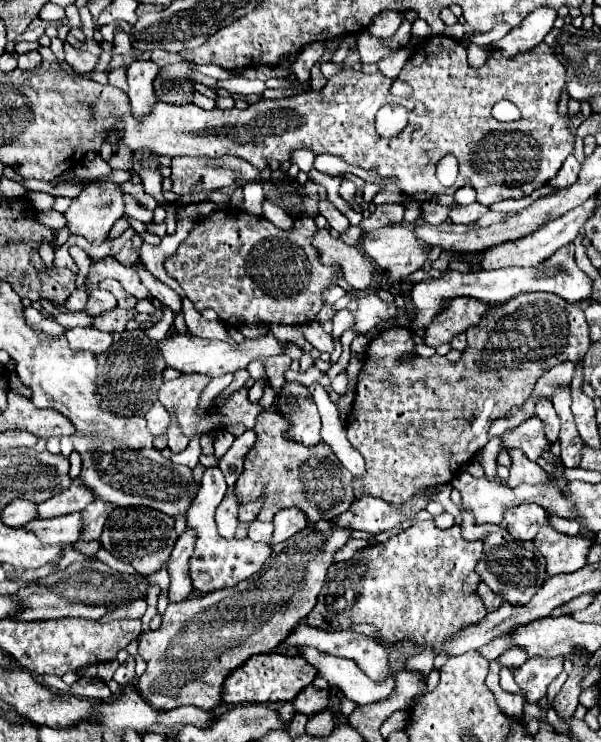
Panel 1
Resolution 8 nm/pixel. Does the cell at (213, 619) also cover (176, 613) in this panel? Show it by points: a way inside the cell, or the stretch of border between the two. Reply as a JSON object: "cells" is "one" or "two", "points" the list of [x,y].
{"cells":"one","points":[[194,619]]}

